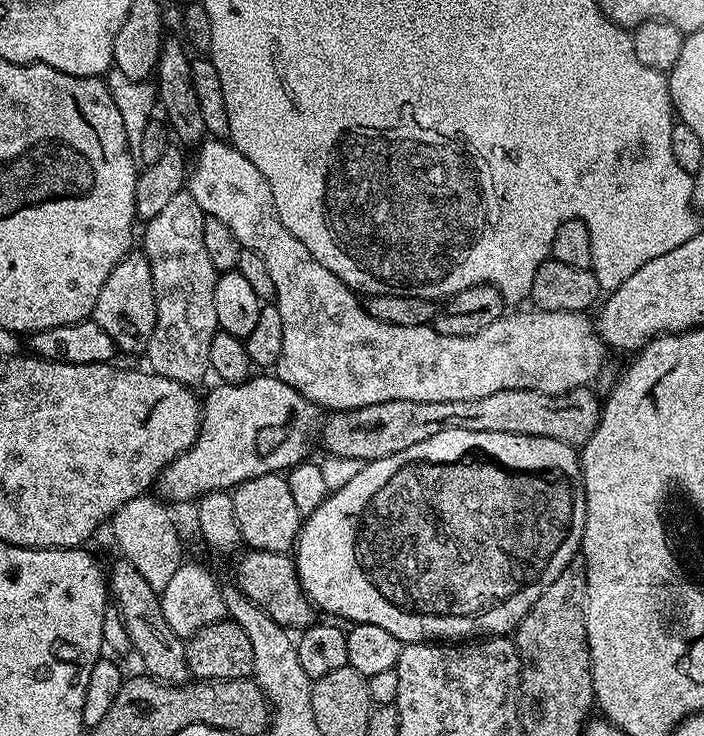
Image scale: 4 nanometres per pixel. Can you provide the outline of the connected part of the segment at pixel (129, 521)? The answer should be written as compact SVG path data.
M135 496L133 500L126 502L112 516L110 527L112 536L120 547L119 555L128 560L130 566L134 566L134 570L138 570L138 574L142 574L146 583L159 594L170 583L170 578L174 578L174 573L181 564L185 563L186 556L183 546L180 545L180 532L168 513L169 505L153 496Z

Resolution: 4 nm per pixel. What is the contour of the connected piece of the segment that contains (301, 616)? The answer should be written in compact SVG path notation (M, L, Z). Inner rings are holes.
M248 550L236 564L236 587L254 602L274 622L289 630L303 630L313 623L314 605L300 589L300 579L296 573L296 561L289 553L271 552L270 550Z

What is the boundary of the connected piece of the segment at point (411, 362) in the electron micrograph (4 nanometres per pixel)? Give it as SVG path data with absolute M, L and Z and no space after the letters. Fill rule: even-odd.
M224 138L205 139L195 149L195 152L196 161L194 159L191 161L186 191L194 198L194 202L198 202L198 206L204 211L205 216L218 218L218 222L224 223L234 233L234 238L238 238L241 248L254 250L254 254L258 254L258 258L262 258L262 262L266 262L266 270L270 274L271 280L274 281L274 290L276 291L274 303L278 314L282 314L282 354L274 366L274 375L282 382L294 386L294 390L298 390L298 394L302 394L307 400L317 404L321 410L347 410L370 406L378 402L390 402L391 400L462 402L466 398L486 398L486 394L494 394L503 388L538 390L542 394L561 396L564 392L591 385L599 374L600 367L606 359L606 345L594 331L593 321L582 312L541 312L539 310L520 312L524 310L512 310L503 316L499 316L494 322L490 322L490 326L486 326L486 330L478 330L478 334L470 334L469 336L447 336L437 332L431 323L418 326L400 326L379 321L378 318L371 316L367 307L362 303L361 297L353 289L342 283L334 274L330 274L330 270L326 270L326 266L318 263L310 254L310 250L306 250L306 246L302 246L302 242L298 242L298 238L294 238L290 234L290 230L286 230L286 226L282 226L282 222L276 216L274 194L270 194L270 182L266 182L266 178L262 178L258 166L254 166L254 162L250 162L250 158L246 158L246 154L242 154L238 149L232 147L231 143Z

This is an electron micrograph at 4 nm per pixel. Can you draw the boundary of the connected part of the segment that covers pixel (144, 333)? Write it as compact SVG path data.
M133 250L110 270L110 278L102 285L102 294L98 294L98 302L94 306L91 319L96 321L114 342L117 353L147 353L150 334L154 334L156 321L156 287L152 281L150 262L143 251Z

